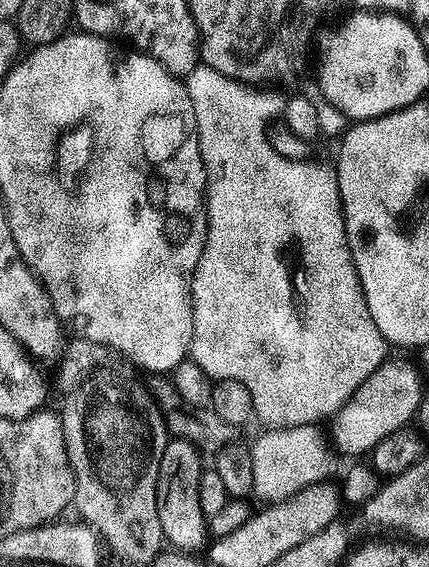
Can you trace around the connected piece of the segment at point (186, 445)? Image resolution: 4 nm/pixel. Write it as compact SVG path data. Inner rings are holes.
M169 439L166 450L162 454L160 463L160 481L156 497L158 498L158 518L162 518L162 530L164 539L173 549L176 550L196 550L196 547L204 540L204 524L206 517L202 514L202 506L198 506L198 484L202 475L200 468L202 453L196 445L189 440Z

